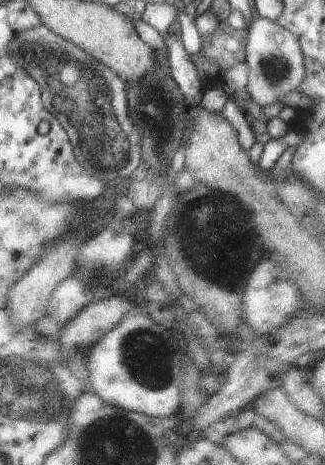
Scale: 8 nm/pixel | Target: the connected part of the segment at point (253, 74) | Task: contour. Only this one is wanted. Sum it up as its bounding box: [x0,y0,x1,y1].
[245,16,306,107]

